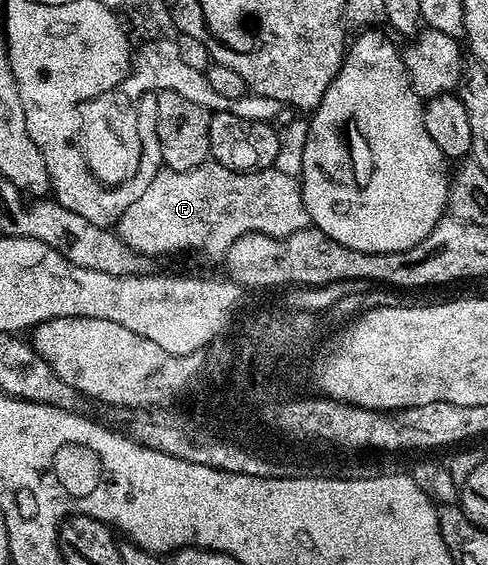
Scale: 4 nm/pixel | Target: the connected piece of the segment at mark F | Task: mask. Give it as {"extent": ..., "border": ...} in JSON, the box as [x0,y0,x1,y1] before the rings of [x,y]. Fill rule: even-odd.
{"extent":[117,161,309,261],"border":[[[208,161],[197,169],[188,171],[168,171],[161,169],[153,181],[145,188],[145,193],[121,213],[117,224],[119,240],[130,251],[138,255],[154,257],[154,255],[179,255],[182,251],[200,251],[215,261],[222,260],[229,245],[237,241],[237,237],[256,231],[277,239],[289,237],[289,233],[297,233],[309,225],[307,210],[303,204],[303,188],[300,180],[295,179],[275,167],[264,167],[262,171],[230,171],[225,165]]]}

